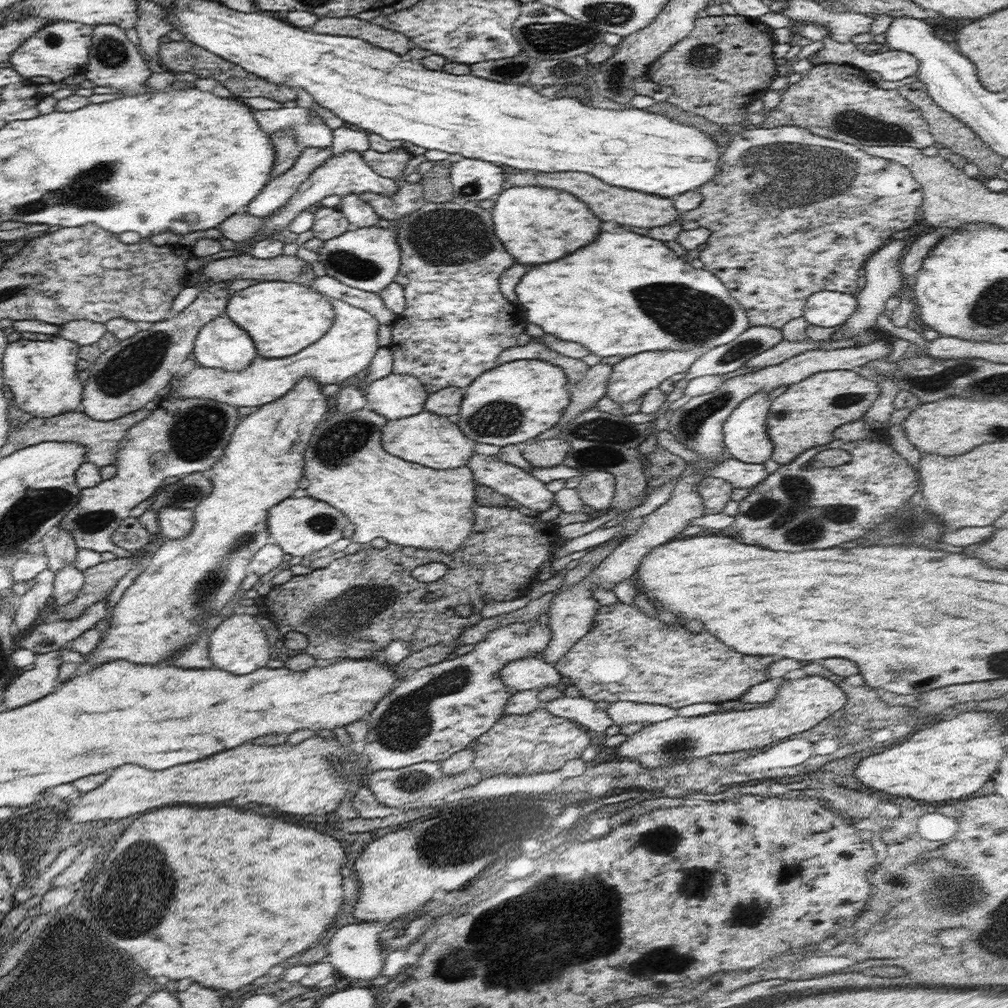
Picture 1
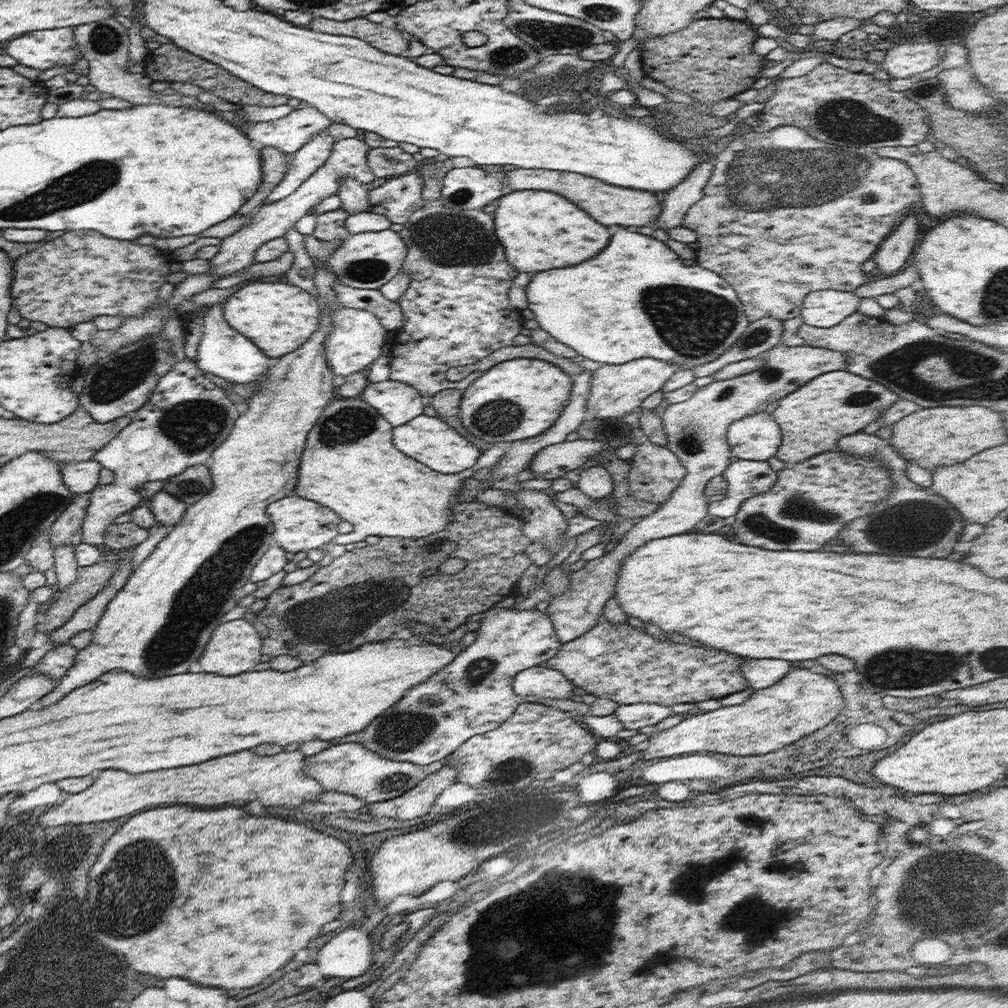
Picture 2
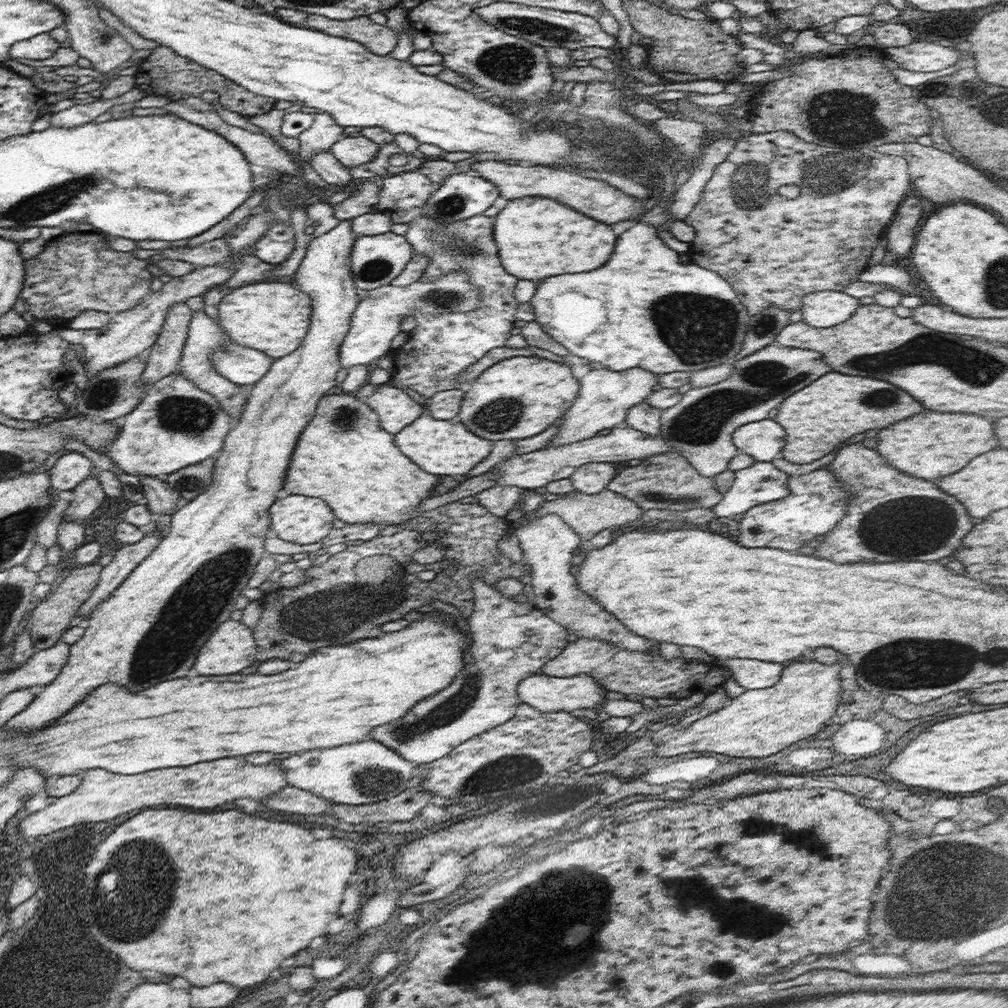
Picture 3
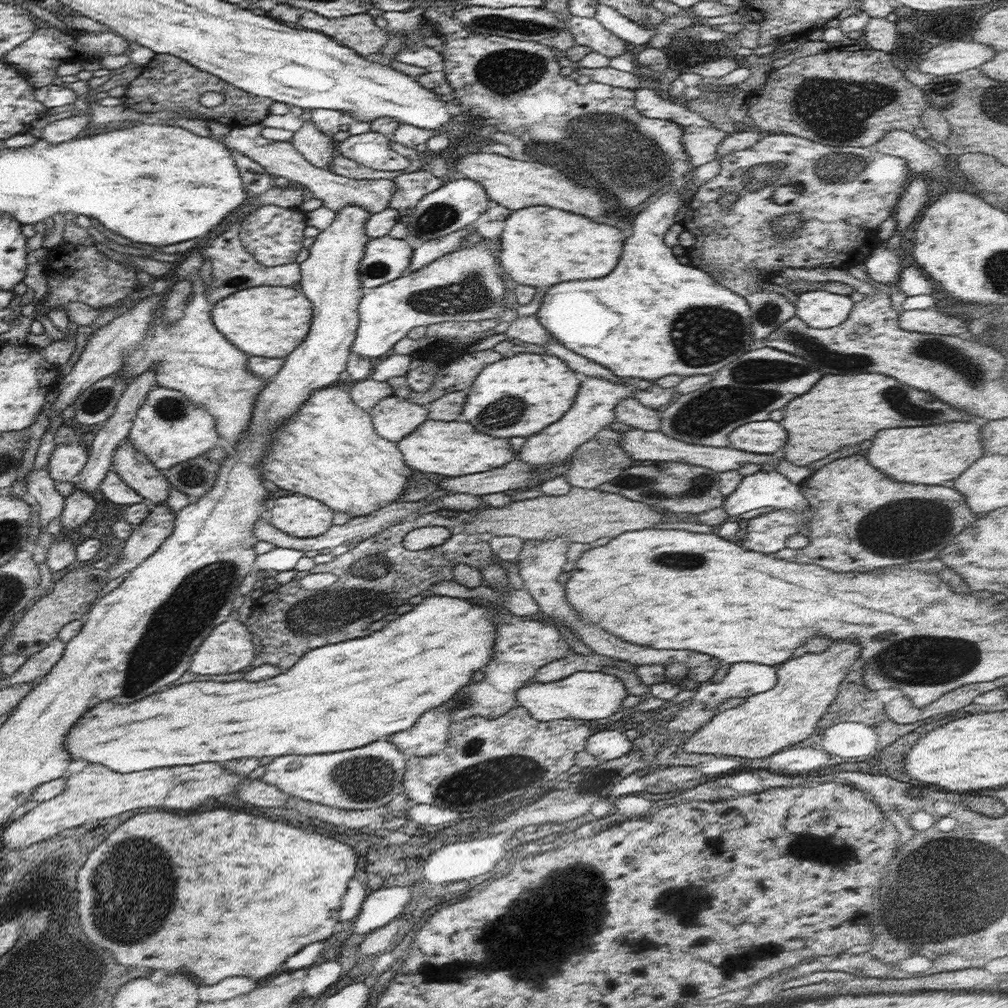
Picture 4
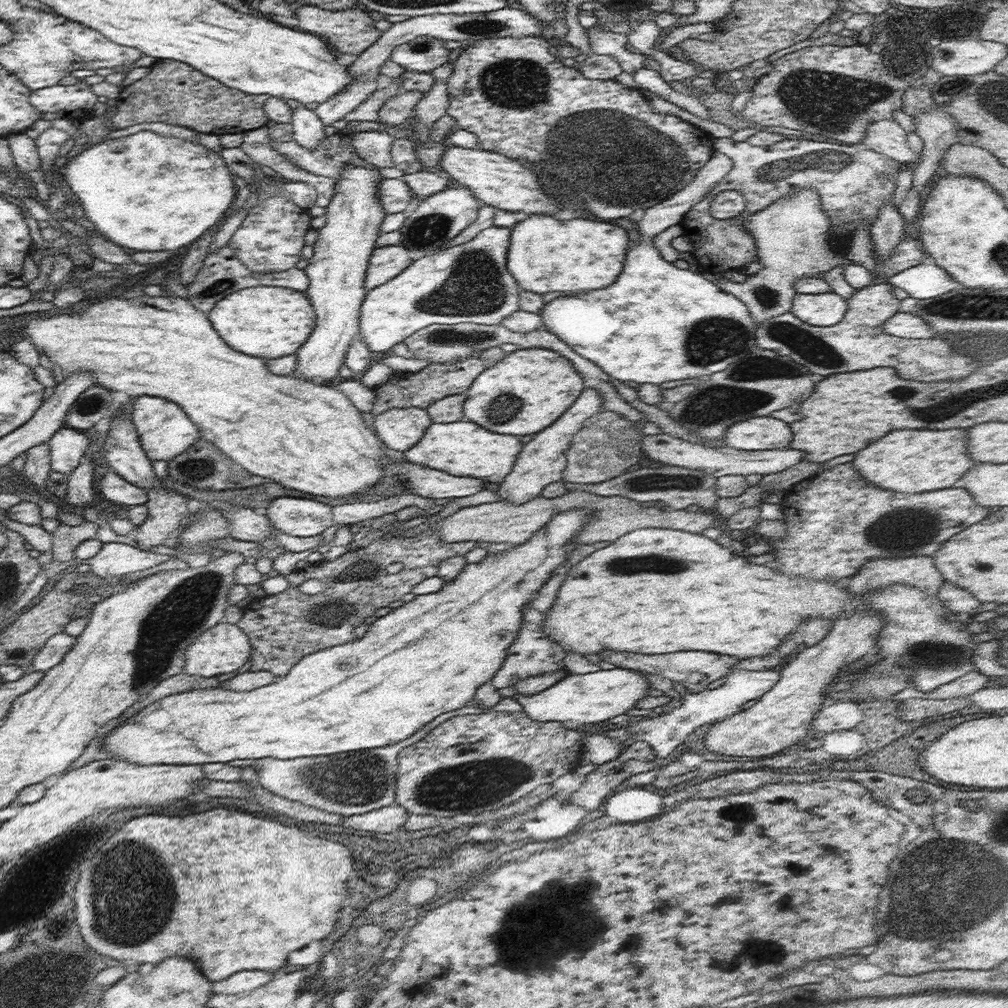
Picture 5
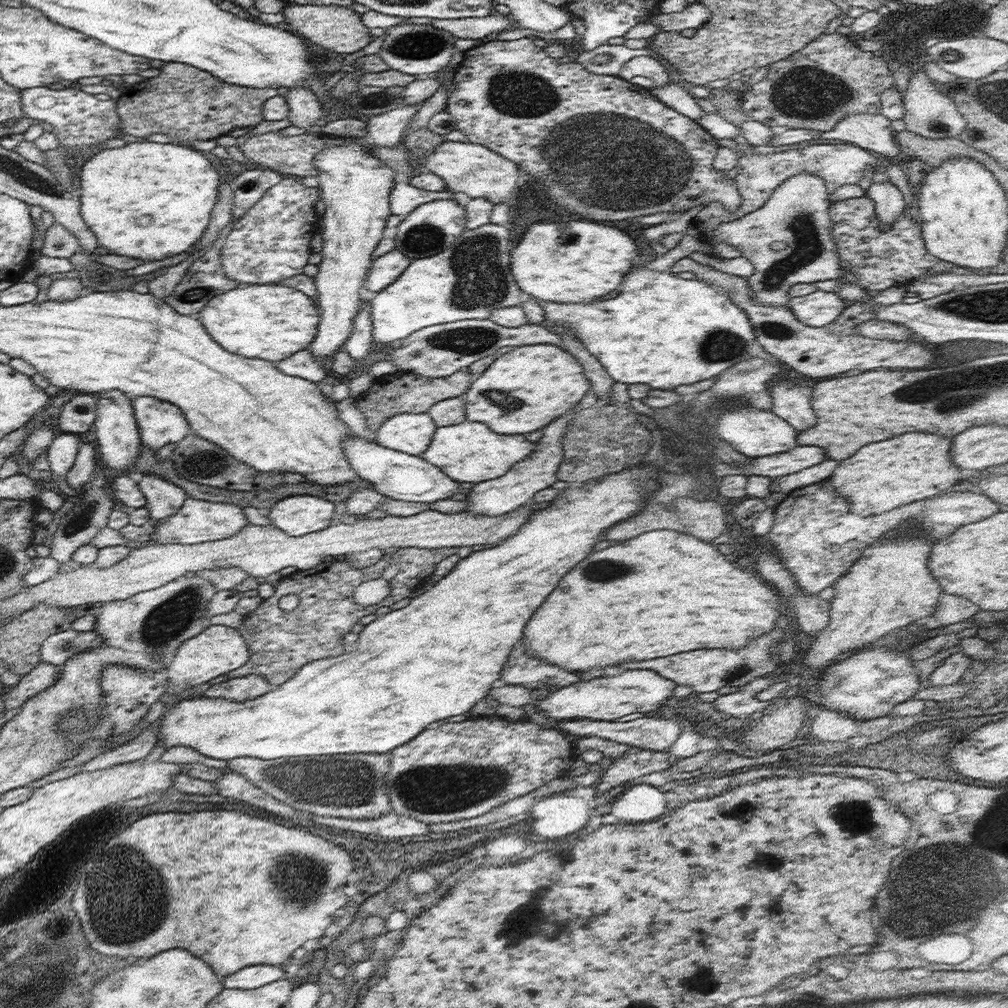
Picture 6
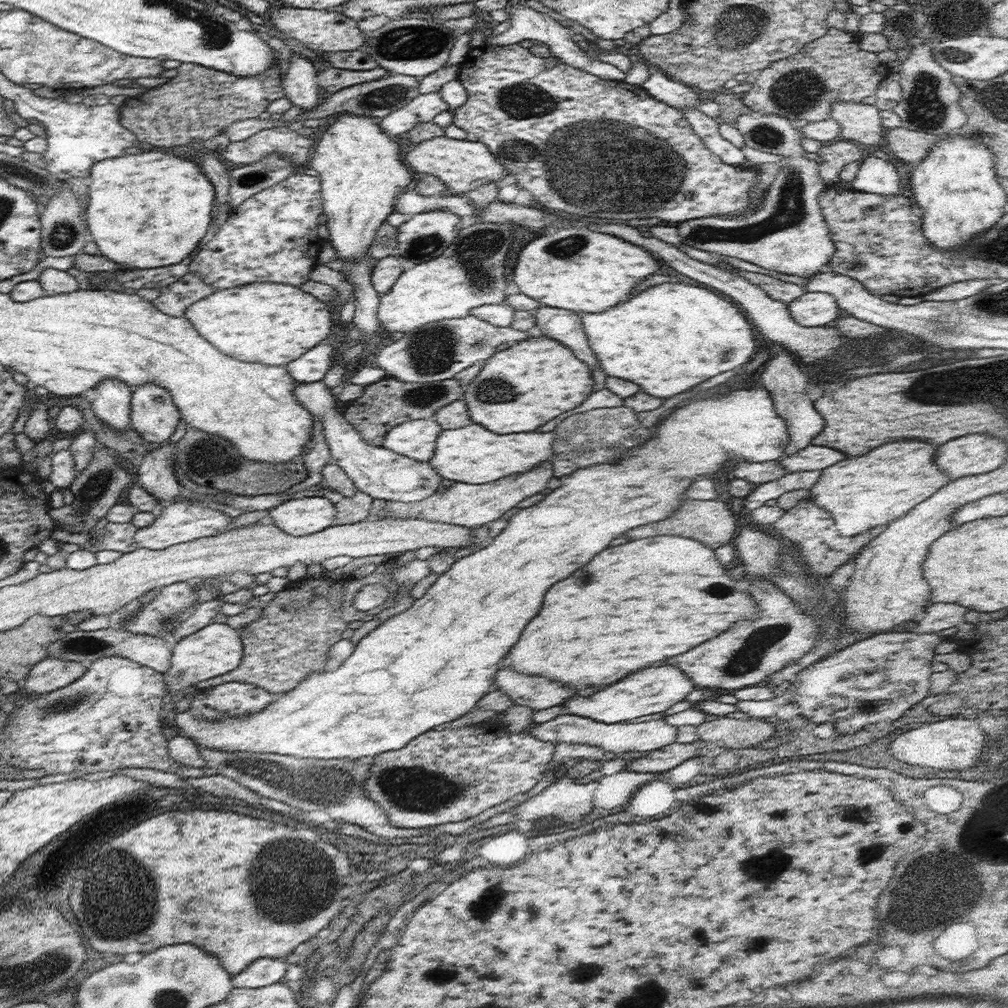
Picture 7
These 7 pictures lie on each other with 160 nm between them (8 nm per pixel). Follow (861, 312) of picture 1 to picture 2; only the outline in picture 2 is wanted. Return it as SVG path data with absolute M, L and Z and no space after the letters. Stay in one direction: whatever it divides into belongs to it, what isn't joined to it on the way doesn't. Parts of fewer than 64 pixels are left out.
M907 215L906 219L886 237L873 256L882 273L890 276L904 268L904 264L914 252L918 238L918 218Z

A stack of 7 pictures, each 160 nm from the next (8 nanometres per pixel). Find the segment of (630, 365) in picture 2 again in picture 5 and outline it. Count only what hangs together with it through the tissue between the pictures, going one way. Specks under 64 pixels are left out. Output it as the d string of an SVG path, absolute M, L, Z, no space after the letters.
M596 387L584 388L580 398L572 404L572 408L568 408L562 414L562 418L558 418L550 428L544 428L542 432L537 432L528 444L523 444L512 468L512 473L508 474L499 484L497 490L499 500L507 500L507 502L521 506L521 504L540 496L545 486L563 481L564 470L567 466L566 449L570 448L574 435L578 429L582 428L582 423L602 408L602 397Z

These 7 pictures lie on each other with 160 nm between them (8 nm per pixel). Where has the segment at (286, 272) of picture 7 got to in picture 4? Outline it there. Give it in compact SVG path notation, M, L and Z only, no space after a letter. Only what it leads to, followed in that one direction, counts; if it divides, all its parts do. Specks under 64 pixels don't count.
M274 204L263 205L245 216L239 237L244 249L264 266L275 267L290 264L302 250L307 216L299 208L284 208Z

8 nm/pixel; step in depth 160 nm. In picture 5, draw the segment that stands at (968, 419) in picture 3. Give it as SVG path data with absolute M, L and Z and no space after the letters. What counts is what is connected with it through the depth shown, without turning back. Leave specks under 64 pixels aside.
M894 430L872 442L852 460L856 473L878 488L910 496L919 492L950 488L974 467L966 450L966 430Z

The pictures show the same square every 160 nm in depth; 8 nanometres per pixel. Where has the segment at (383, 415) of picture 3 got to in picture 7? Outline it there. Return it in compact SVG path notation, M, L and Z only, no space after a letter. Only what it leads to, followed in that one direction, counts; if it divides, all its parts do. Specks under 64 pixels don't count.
M432 417L408 420L391 428L382 446L410 459L429 462L434 457L436 441L442 431Z

